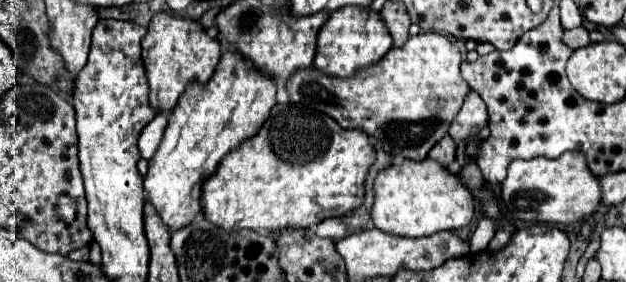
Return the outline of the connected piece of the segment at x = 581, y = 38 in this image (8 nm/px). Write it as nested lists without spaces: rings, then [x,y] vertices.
[[[577,27],[577,29],[571,29],[571,31],[565,31],[563,35],[563,41],[573,47],[573,49],[579,49],[579,47],[587,47],[589,45],[589,31],[585,27]]]

